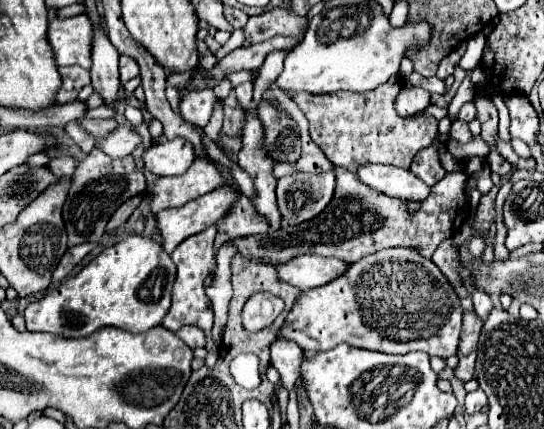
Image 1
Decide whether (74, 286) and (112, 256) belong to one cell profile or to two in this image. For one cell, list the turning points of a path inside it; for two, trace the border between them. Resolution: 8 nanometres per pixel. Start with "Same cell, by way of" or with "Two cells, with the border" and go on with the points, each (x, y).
Same cell, by way of (82, 279), (96, 272)

